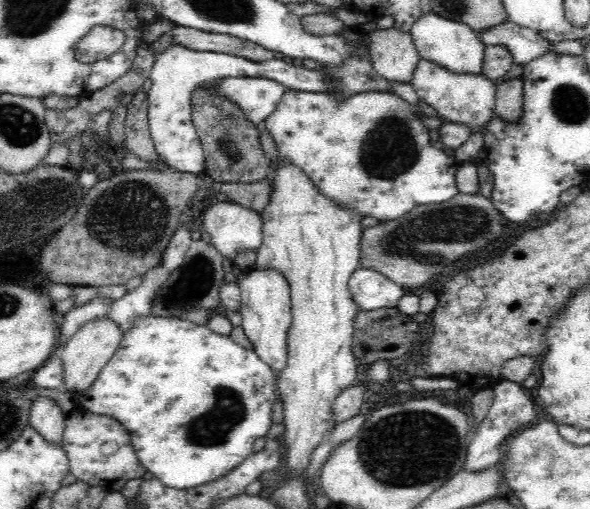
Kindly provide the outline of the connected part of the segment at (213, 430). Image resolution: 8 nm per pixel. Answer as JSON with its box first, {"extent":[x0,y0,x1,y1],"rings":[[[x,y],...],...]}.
{"extent":[75,316,279,490],"rings":[[[139,316],[133,322],[135,322],[133,330],[129,330],[123,336],[119,350],[101,368],[101,372],[99,372],[97,380],[91,384],[91,388],[87,388],[87,392],[75,392],[75,400],[79,402],[79,408],[85,412],[91,412],[95,416],[109,416],[109,418],[117,420],[127,430],[127,434],[131,438],[131,446],[135,448],[137,458],[145,466],[145,470],[155,474],[155,478],[159,478],[169,488],[177,488],[177,490],[197,488],[201,484],[207,484],[211,480],[219,480],[219,478],[227,476],[231,470],[235,470],[239,464],[243,464],[243,460],[247,460],[253,454],[253,442],[257,442],[259,438],[267,438],[267,432],[273,426],[273,422],[271,422],[273,404],[279,400],[277,398],[277,374],[271,370],[271,366],[267,366],[255,354],[255,350],[247,350],[247,348],[235,344],[229,336],[219,336],[219,334],[211,332],[207,326],[195,326],[195,322],[189,322],[189,320],[161,318],[161,316]]]}

